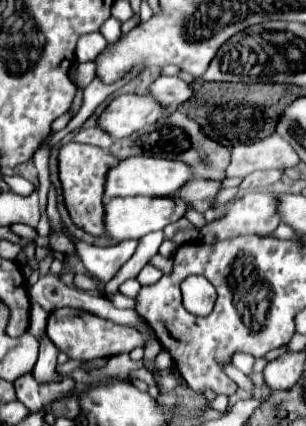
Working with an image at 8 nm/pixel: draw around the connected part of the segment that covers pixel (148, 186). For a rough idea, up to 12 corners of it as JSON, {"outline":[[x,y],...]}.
{"outline":[[129,157],[107,173],[105,197],[177,193],[183,161]]}

